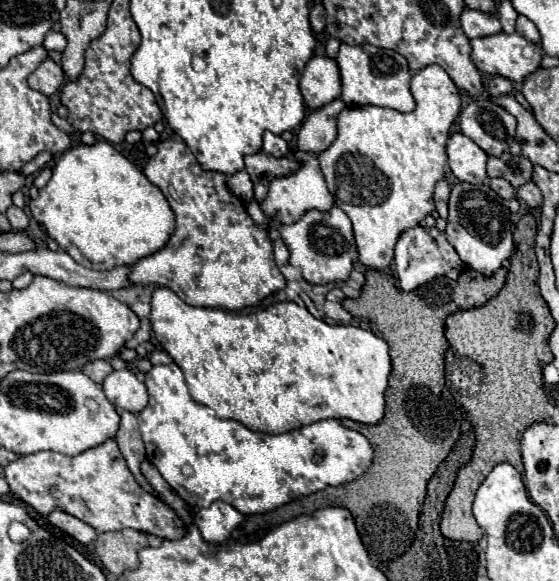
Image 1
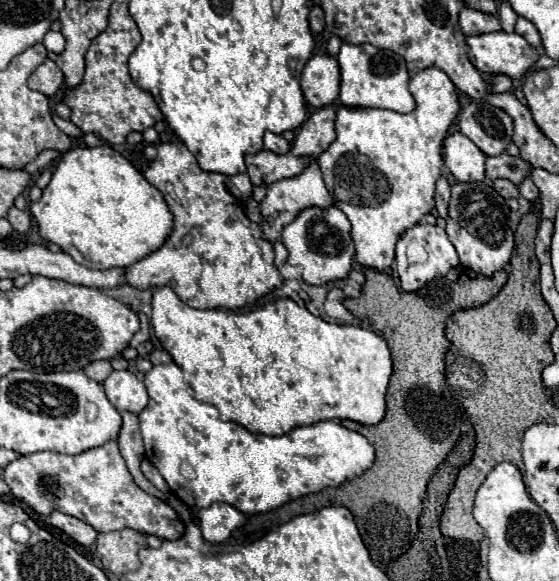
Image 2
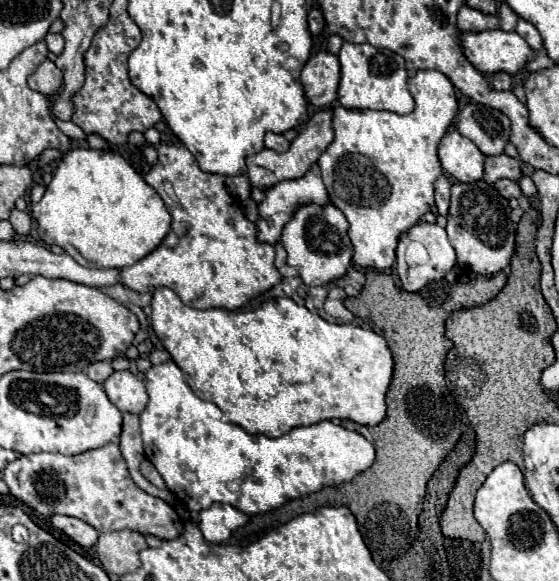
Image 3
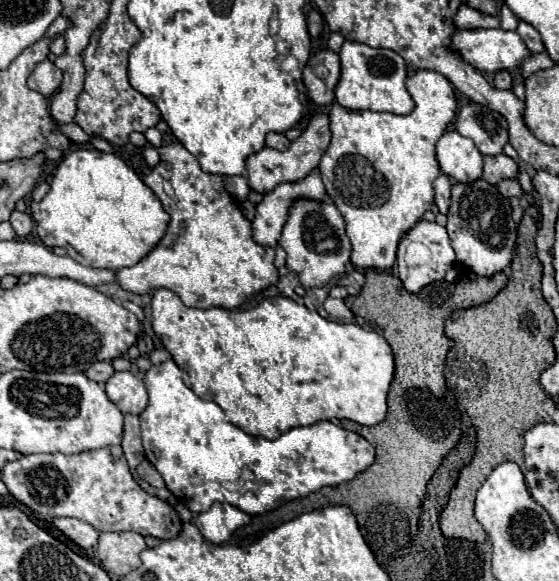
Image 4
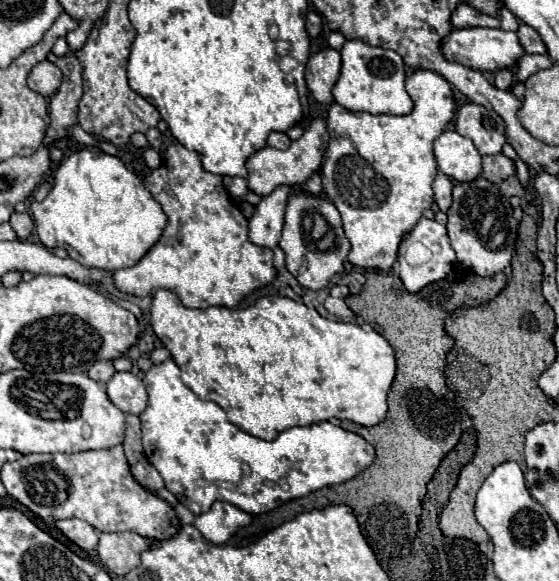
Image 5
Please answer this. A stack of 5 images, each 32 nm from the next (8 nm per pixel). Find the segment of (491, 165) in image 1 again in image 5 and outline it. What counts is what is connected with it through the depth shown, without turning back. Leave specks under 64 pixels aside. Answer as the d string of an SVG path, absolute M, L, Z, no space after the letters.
M494 154L494 156L484 156L482 158L482 176L492 182L492 184L500 184L502 180L506 180L508 176L516 174L516 164L514 160L506 158L504 154Z

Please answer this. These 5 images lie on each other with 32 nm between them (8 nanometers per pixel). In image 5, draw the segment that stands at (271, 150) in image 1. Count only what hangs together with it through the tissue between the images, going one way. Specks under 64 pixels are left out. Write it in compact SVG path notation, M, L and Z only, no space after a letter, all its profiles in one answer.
M272 132L268 136L268 142L266 144L272 146L272 148L278 148L278 150L284 150L284 148L290 146L290 138L284 132Z

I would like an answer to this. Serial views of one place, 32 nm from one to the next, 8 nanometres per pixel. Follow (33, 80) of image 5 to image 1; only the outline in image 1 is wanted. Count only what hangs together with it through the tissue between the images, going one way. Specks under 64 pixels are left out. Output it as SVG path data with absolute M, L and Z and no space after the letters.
M46 58L30 76L28 76L28 86L32 90L38 90L46 96L52 96L54 92L60 90L60 86L64 84L66 76L62 72L62 68L52 60L52 58Z

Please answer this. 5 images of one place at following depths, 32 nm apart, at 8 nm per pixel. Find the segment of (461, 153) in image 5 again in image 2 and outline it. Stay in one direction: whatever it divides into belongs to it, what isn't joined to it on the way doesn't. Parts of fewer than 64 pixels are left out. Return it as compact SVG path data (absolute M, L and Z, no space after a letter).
M454 132L444 140L444 164L460 182L482 182L486 154L464 134Z

